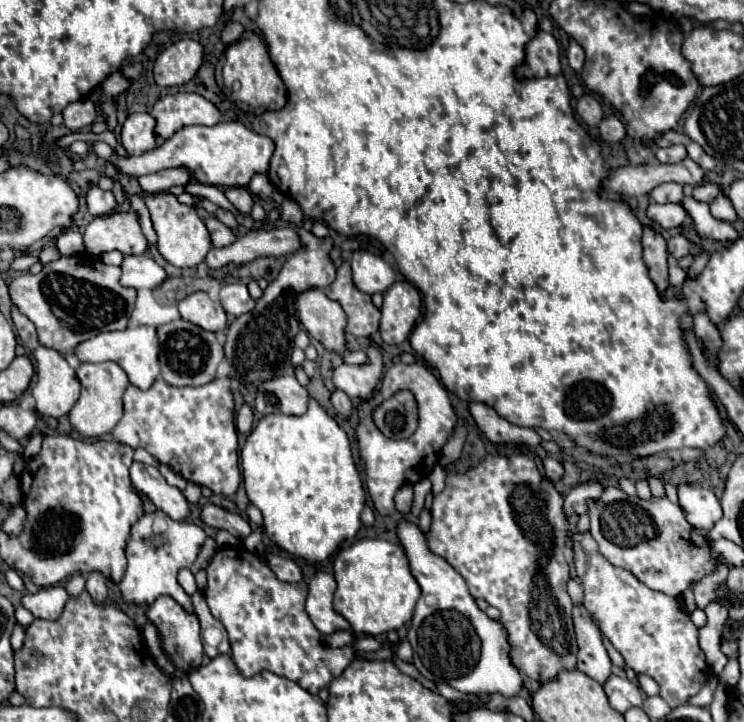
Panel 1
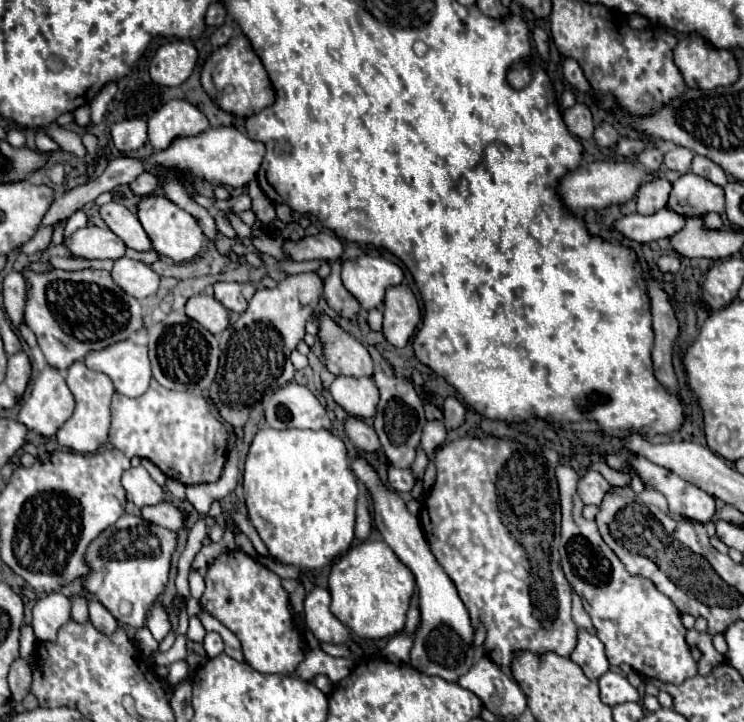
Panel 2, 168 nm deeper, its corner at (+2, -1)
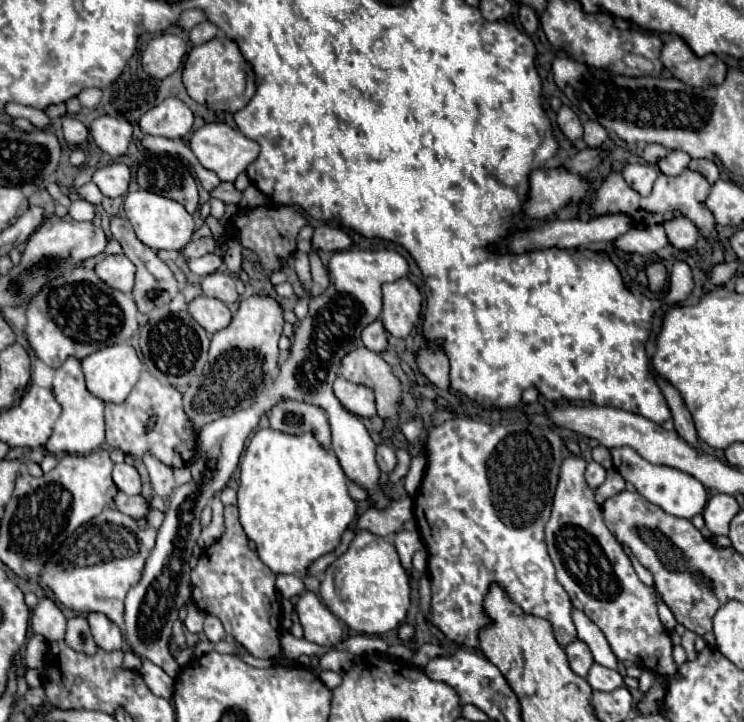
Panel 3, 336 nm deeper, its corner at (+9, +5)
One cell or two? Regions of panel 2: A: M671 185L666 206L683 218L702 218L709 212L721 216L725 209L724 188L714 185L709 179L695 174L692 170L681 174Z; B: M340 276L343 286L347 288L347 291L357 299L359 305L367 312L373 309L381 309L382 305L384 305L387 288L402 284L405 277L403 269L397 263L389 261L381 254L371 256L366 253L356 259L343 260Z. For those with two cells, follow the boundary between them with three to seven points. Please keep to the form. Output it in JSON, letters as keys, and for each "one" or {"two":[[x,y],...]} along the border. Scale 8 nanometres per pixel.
{"A":"one","B":"one"}

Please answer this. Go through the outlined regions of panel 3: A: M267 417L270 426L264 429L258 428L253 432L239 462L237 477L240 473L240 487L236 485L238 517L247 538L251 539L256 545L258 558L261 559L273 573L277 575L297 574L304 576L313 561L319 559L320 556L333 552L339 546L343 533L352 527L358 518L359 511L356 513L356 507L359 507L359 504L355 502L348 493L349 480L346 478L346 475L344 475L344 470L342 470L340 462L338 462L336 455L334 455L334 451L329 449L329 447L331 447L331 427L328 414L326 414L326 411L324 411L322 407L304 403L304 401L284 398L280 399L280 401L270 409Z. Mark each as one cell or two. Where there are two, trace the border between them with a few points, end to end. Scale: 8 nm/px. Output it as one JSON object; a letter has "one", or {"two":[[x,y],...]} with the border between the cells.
{"A":{"two":[[269,427],[290,434],[310,432],[320,443],[328,448]]}}

